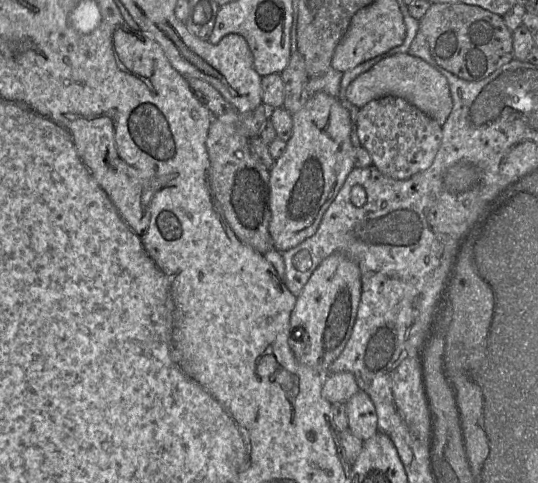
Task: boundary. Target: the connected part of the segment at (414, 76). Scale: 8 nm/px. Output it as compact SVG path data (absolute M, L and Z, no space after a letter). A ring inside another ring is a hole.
M400 53L380 60L352 81L346 93L347 100L357 108L385 96L405 99L433 118L441 127L452 111L452 98L446 78L427 62L409 53Z

